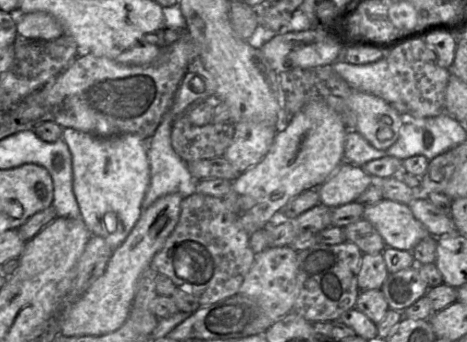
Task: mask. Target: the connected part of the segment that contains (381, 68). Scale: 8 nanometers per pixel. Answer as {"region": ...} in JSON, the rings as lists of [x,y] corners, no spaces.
{"region":[[[386,54],[380,60],[368,64],[354,65],[339,59],[331,66],[352,90],[380,97],[392,105],[402,116],[407,116],[407,106],[396,91]]]}

